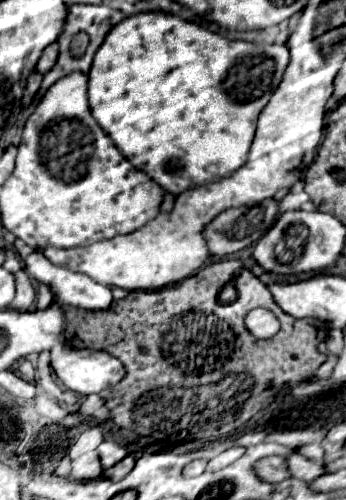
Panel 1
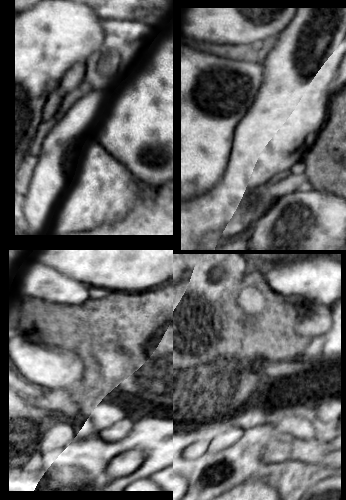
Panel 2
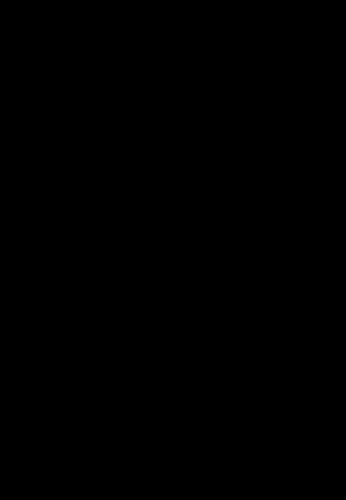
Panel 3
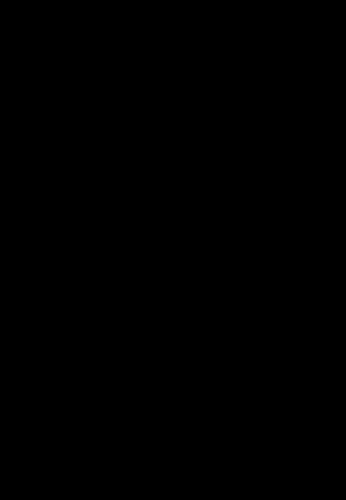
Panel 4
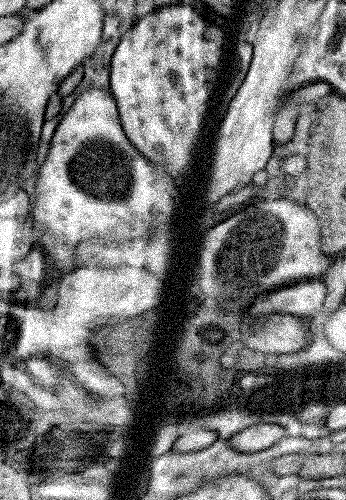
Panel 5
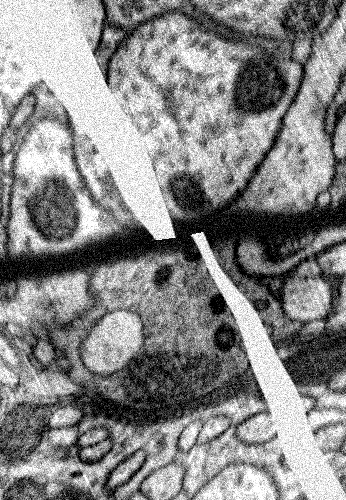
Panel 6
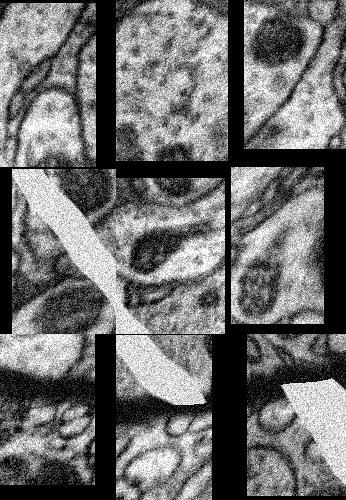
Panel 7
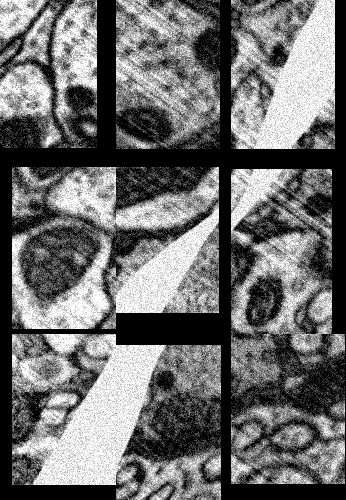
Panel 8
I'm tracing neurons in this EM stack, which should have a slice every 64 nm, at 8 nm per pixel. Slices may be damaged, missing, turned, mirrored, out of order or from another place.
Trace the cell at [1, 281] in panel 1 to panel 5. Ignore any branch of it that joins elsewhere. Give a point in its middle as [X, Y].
[6, 284]

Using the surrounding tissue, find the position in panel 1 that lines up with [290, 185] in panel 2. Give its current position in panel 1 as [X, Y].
[290, 204]

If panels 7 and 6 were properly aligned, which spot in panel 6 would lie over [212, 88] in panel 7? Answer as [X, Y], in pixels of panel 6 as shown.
[215, 115]

